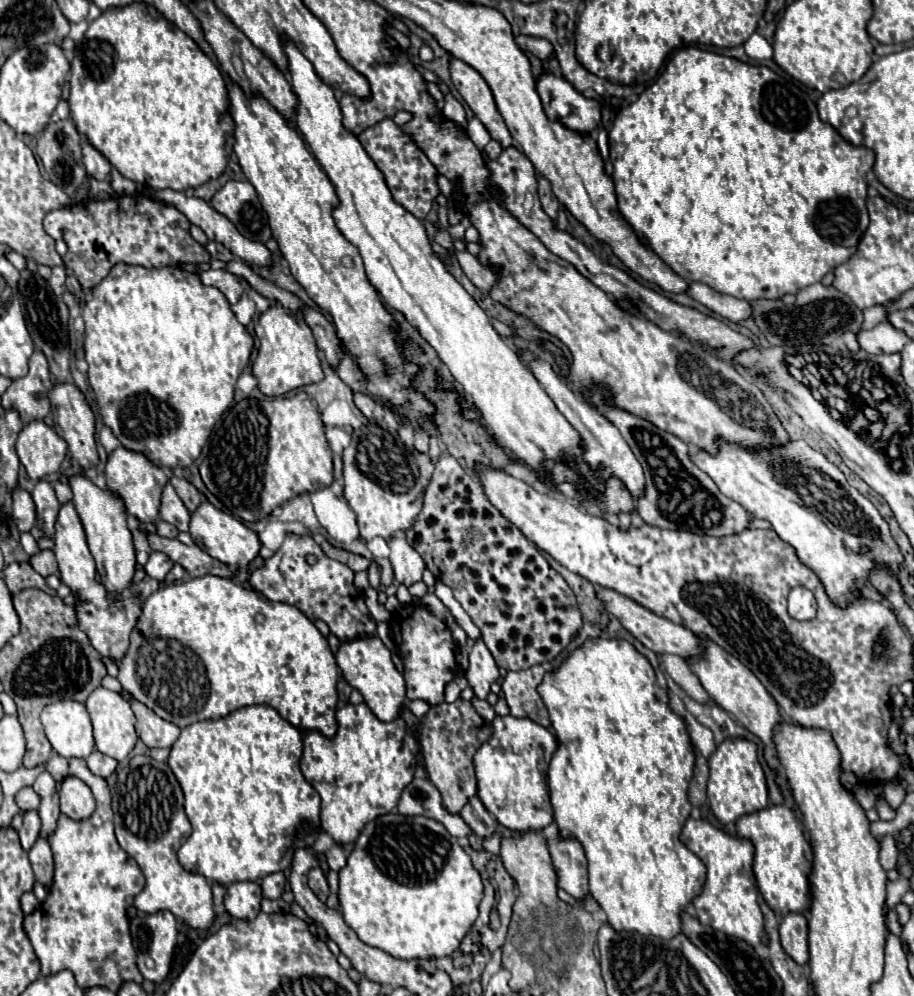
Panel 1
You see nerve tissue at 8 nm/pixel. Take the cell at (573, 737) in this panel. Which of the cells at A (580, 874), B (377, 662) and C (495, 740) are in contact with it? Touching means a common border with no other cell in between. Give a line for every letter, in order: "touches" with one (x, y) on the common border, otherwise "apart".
A: touches (584, 854)
B: apart
C: touches (547, 773)

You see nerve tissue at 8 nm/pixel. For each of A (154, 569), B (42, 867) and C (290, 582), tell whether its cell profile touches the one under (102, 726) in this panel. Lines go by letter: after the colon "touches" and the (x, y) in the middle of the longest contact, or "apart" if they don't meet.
A: apart
B: apart
C: apart

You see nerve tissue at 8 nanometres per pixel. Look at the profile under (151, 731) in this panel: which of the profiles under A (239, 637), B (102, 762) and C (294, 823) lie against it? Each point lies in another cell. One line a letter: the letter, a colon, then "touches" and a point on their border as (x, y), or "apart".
A: touches (154, 711)
B: apart
C: touches (176, 739)

